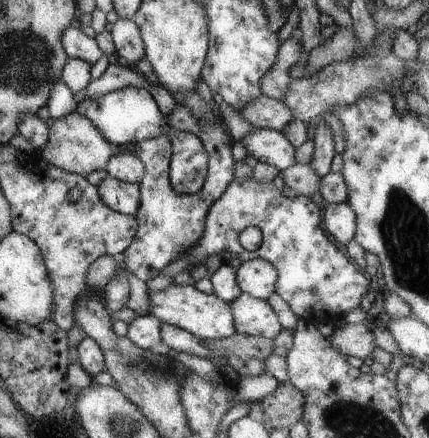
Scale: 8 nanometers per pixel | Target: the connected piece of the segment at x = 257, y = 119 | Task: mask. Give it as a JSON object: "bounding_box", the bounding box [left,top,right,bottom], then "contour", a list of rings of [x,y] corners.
{"bounding_box":[236,93,294,131],"contour":[[[261,93],[244,107],[236,110],[254,127],[282,131],[294,118],[291,109],[281,100]]]}

